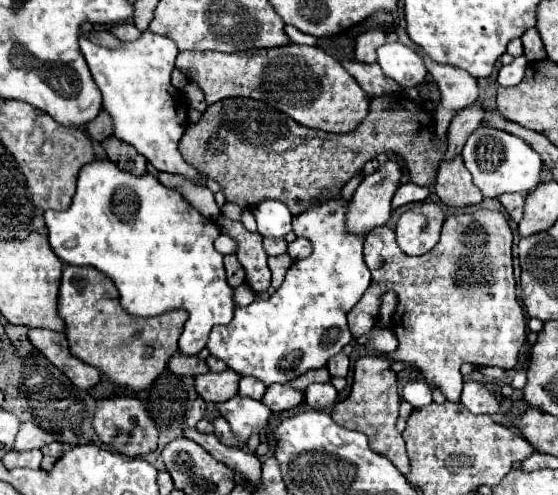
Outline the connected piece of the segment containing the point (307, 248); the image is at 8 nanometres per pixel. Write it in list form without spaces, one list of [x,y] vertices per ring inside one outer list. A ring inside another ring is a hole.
[[[297,237],[293,243],[289,243],[289,251],[287,251],[287,253],[291,255],[291,259],[297,261],[297,259],[307,257],[307,255],[311,253],[311,249],[313,249],[313,247],[311,247],[311,241],[309,241],[309,239],[299,239],[299,237]]]

